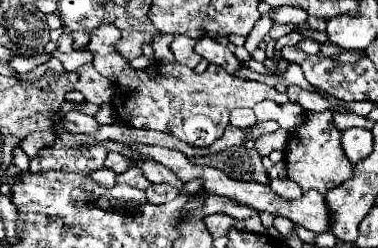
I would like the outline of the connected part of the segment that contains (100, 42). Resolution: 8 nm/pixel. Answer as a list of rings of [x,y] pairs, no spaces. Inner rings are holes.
[[[106,24],[92,34],[92,40],[88,44],[88,50],[96,52],[94,56],[94,68],[102,76],[118,76],[116,82],[116,96],[114,96],[114,108],[118,112],[118,118],[124,120],[128,126],[134,128],[148,128],[148,130],[160,130],[170,132],[178,136],[180,140],[188,142],[190,146],[210,146],[216,142],[224,130],[230,126],[230,112],[234,108],[254,108],[262,100],[274,100],[278,104],[286,104],[288,96],[278,92],[272,86],[234,78],[224,68],[210,64],[204,74],[196,74],[192,68],[182,66],[178,62],[174,64],[150,64],[144,70],[128,70],[128,60],[124,60],[116,50],[114,44],[120,40],[118,28],[112,24]]]

